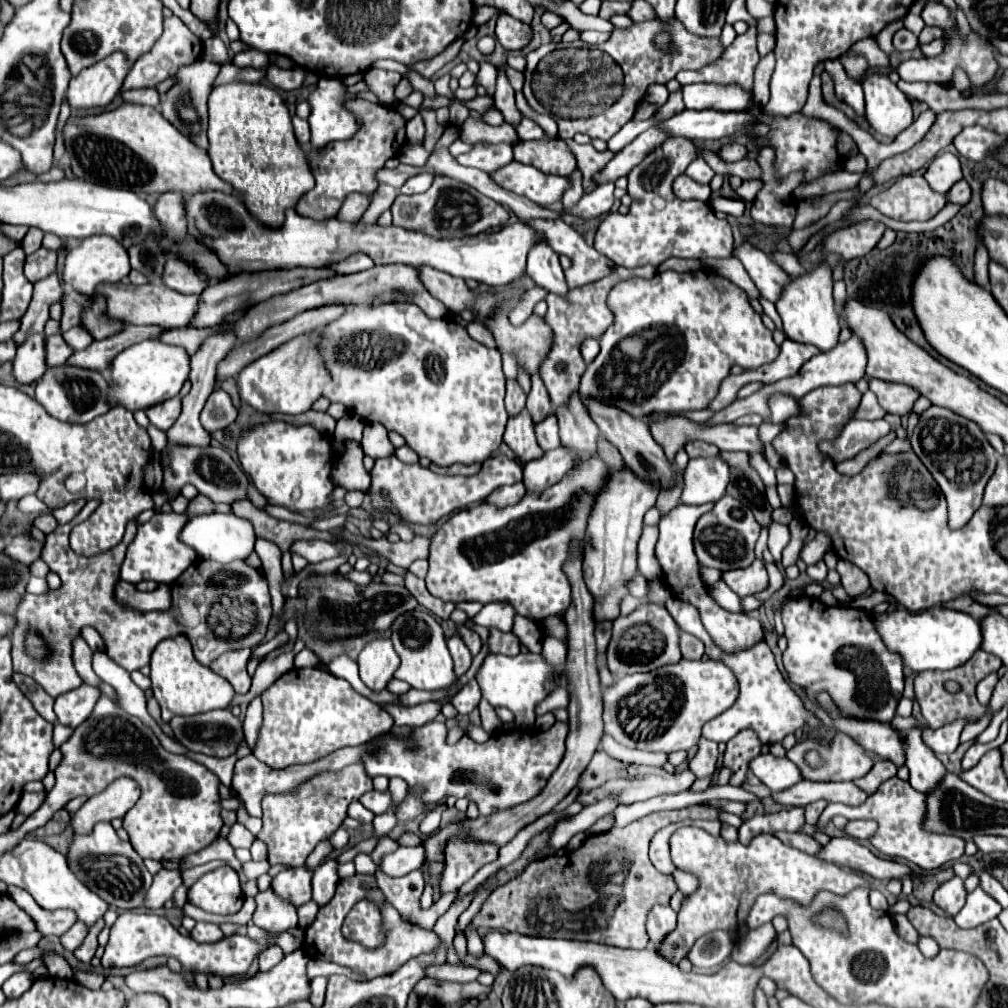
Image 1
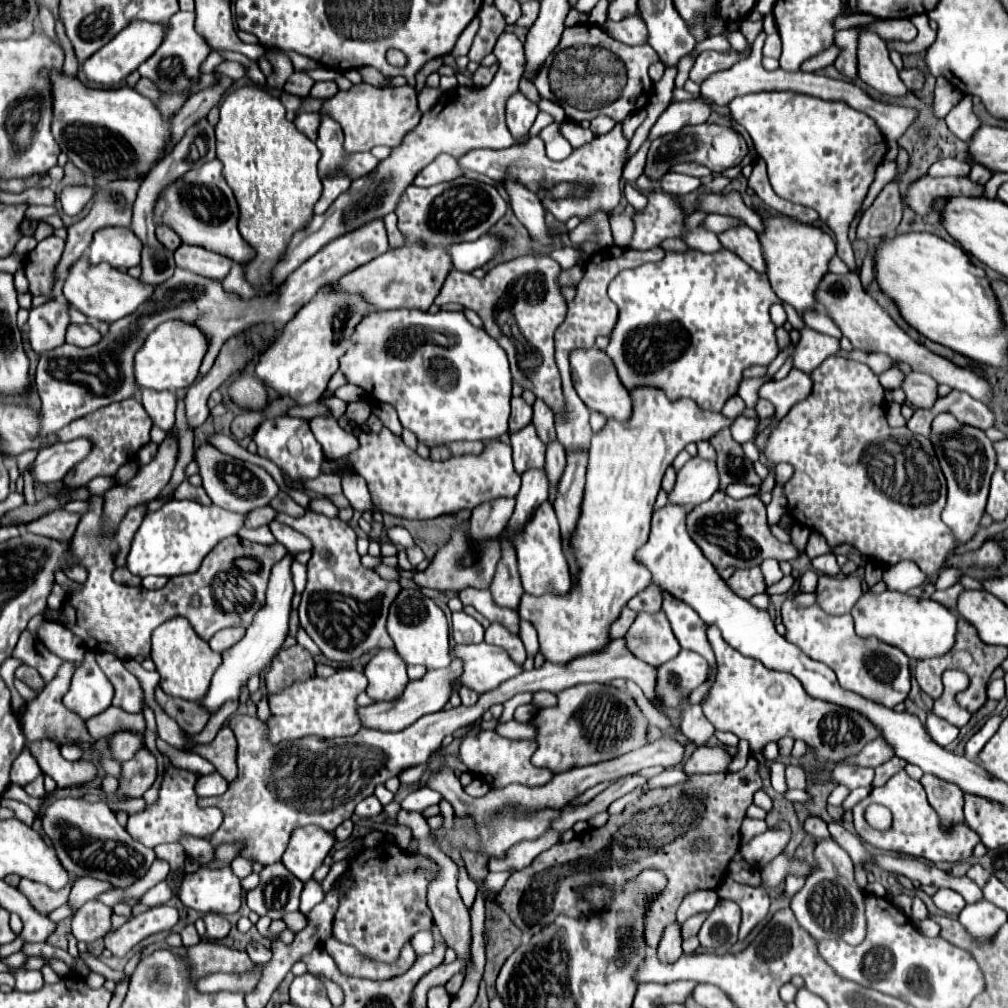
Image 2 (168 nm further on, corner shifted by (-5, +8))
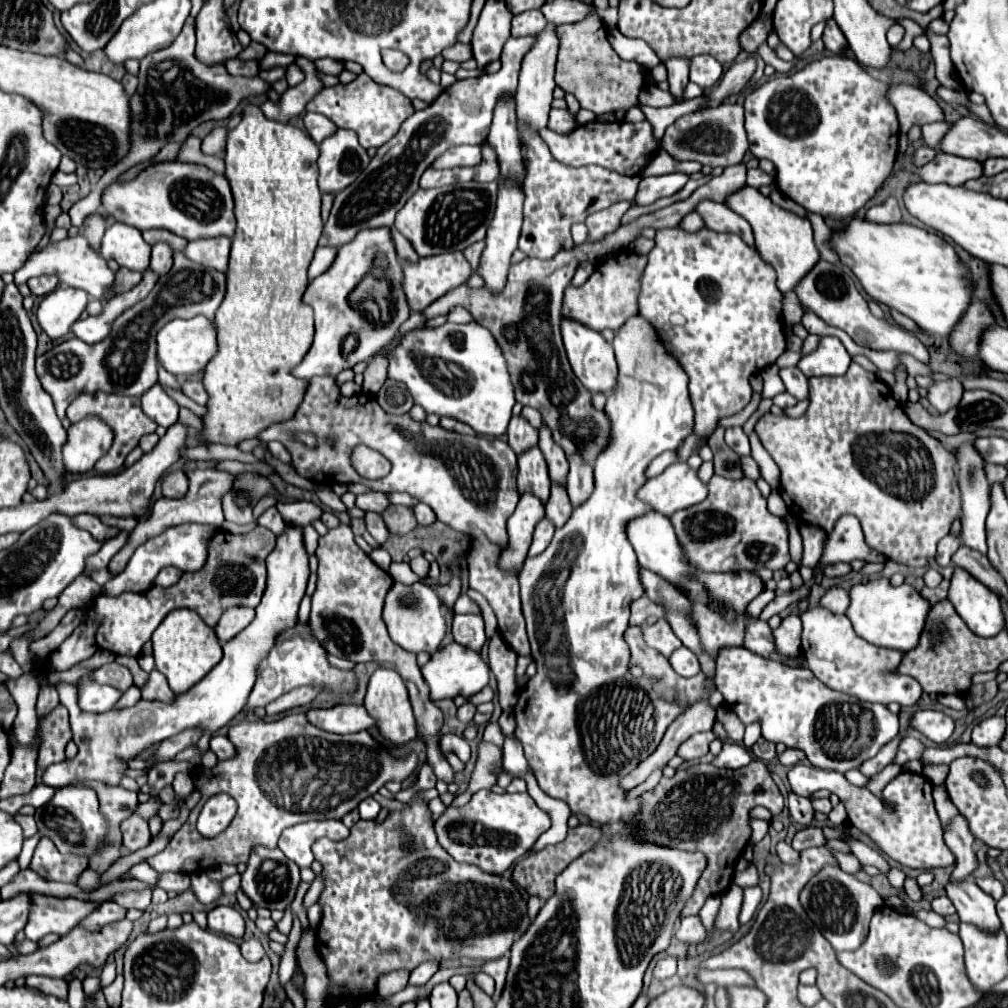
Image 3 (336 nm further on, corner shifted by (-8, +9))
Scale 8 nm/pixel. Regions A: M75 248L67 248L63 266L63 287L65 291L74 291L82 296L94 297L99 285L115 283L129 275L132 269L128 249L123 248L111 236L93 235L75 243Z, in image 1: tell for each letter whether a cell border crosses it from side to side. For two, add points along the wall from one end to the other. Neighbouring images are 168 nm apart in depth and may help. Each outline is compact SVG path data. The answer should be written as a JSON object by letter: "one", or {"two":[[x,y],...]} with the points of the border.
{"A":"one"}

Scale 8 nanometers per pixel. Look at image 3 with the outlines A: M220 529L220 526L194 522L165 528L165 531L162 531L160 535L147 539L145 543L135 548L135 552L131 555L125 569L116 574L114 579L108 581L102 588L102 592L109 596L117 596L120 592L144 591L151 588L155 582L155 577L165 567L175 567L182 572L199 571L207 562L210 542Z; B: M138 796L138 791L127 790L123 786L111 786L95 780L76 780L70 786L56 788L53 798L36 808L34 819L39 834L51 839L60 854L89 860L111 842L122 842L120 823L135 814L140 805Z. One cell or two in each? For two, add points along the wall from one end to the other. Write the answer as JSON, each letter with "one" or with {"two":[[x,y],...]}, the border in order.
{"A":"one","B":{"two":[[70,786],[84,785],[94,790],[99,809],[109,820],[111,841]]}}

